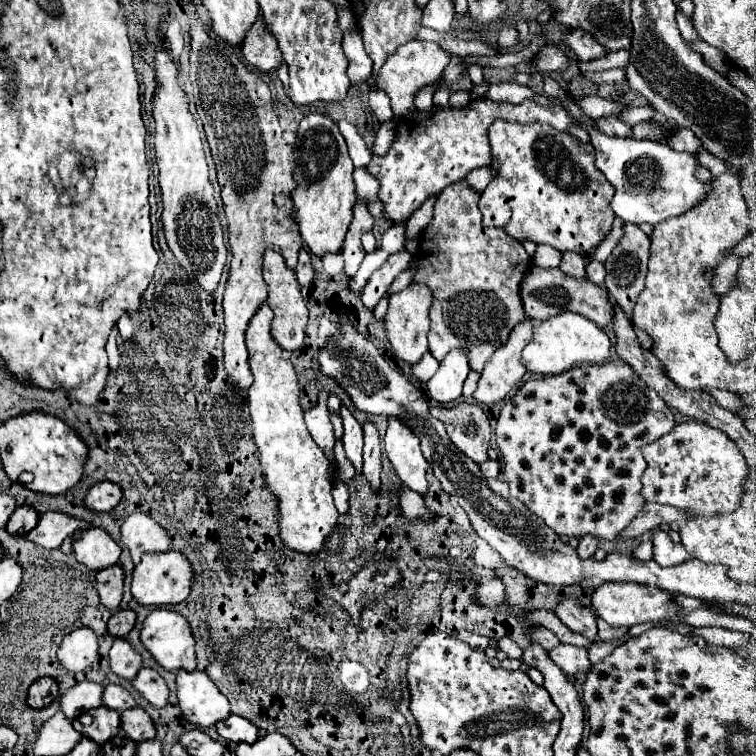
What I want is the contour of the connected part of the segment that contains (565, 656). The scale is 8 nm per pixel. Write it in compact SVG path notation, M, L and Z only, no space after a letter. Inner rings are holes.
M559 643L547 655L567 675L581 675L583 677L591 669L591 663L589 663L589 657L587 657L587 649L583 649L583 647Z

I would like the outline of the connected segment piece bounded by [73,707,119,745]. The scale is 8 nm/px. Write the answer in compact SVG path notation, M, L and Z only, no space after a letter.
M91 709L89 715L93 717L93 723L89 727L81 725L77 719L73 721L73 727L87 739L103 745L109 739L113 739L119 733L119 713L111 713L111 709Z

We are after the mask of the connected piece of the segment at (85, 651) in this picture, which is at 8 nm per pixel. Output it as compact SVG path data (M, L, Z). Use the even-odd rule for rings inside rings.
M75 629L59 645L57 659L67 671L81 673L95 661L97 649L97 635L91 633L91 629Z

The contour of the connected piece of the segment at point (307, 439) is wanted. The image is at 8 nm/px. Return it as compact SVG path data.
M265 303L247 329L249 369L255 377L251 389L247 391L253 439L259 451L265 489L277 499L277 523L283 547L305 555L315 555L325 547L339 525L339 513L331 497L335 479L331 479L331 461L305 427L303 409L297 401L299 385L293 363L283 359L283 351L275 345L275 341L271 341L271 317L271 309Z

